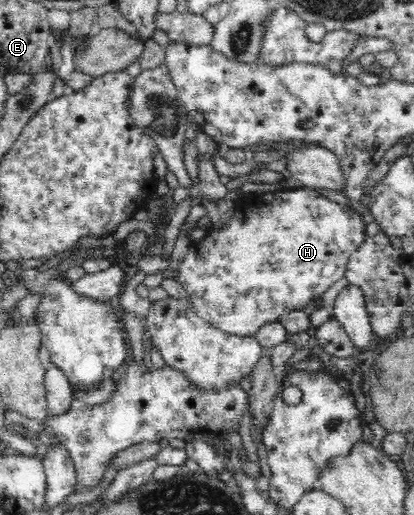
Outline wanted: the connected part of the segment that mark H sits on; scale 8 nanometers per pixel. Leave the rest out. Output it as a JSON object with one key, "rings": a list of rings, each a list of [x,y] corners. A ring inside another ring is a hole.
{"rings":[[[295,188],[286,190],[280,193],[273,193],[266,195],[264,193],[251,193],[248,195],[241,195],[239,199],[233,201],[235,208],[233,209],[232,217],[222,226],[211,226],[208,229],[206,237],[201,242],[191,242],[189,251],[186,253],[181,265],[177,281],[188,292],[189,300],[194,305],[196,314],[204,320],[208,320],[213,326],[232,334],[233,336],[256,336],[261,327],[272,322],[278,322],[280,317],[290,313],[294,310],[300,310],[308,305],[310,301],[323,297],[324,293],[338,281],[338,279],[345,277],[348,261],[352,255],[364,244],[366,241],[366,221],[362,217],[362,211],[354,210],[352,206],[346,205],[342,207],[340,203],[324,197],[320,191],[312,188]]]}

